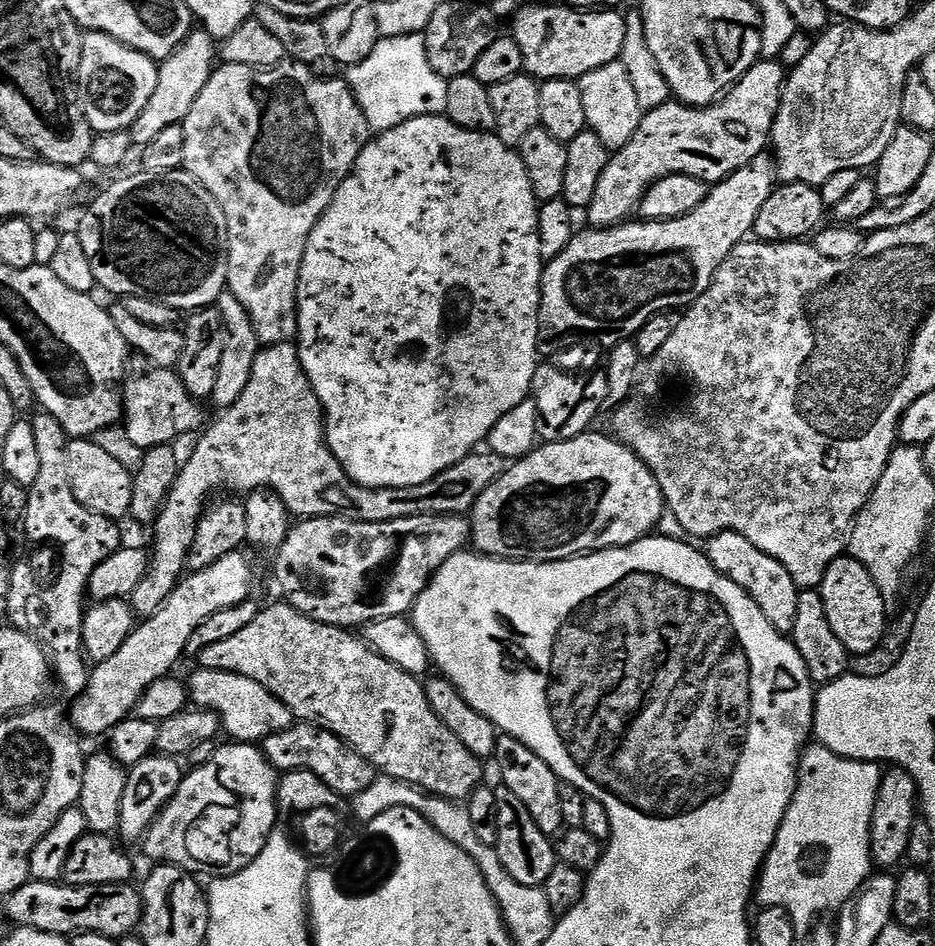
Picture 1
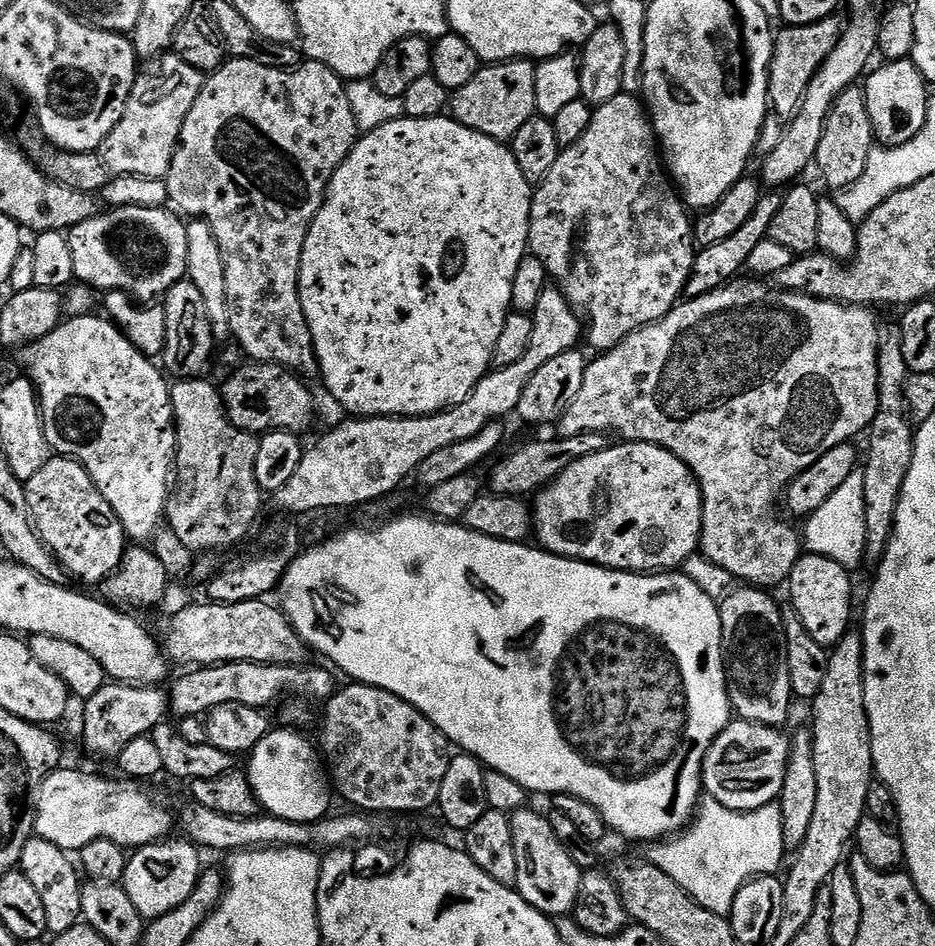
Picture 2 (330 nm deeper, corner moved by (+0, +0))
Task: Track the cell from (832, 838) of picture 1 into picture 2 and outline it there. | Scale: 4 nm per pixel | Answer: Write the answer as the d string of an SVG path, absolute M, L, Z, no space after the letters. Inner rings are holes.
M704 798L689 827L663 842L653 843L649 848L652 849L646 852L646 858L650 863L658 866L658 870L670 874L670 878L674 878L674 882L678 882L678 886L682 886L682 890L686 890L686 894L690 894L706 910L728 918L732 915L734 898L742 885L755 876L771 876L781 871L780 863L786 853L782 838L782 810L779 803L774 803L753 812L735 812L714 799Z

